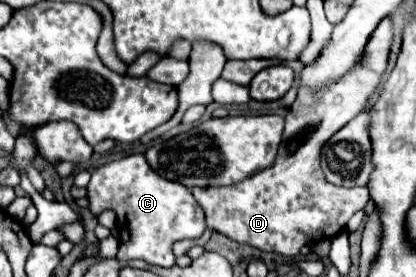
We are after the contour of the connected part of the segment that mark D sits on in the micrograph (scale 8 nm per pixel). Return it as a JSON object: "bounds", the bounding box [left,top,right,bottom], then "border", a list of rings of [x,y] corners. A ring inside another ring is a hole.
{"bounds":[174,17,392,257],"border":[[[384,17],[368,39],[364,57],[360,59],[360,65],[352,69],[352,73],[346,73],[332,85],[324,85],[320,93],[298,89],[296,101],[286,115],[286,127],[276,163],[270,169],[260,171],[230,187],[194,187],[192,193],[206,213],[208,229],[200,239],[176,241],[174,255],[186,255],[188,249],[192,249],[194,245],[204,245],[210,239],[212,229],[238,243],[248,243],[282,257],[296,257],[306,243],[318,243],[340,233],[346,227],[346,221],[356,211],[366,207],[370,197],[366,187],[342,189],[330,185],[320,169],[320,149],[324,147],[324,141],[328,141],[328,137],[332,137],[350,119],[366,109],[370,97],[382,81],[382,73],[388,67],[392,41],[392,19]]]}

